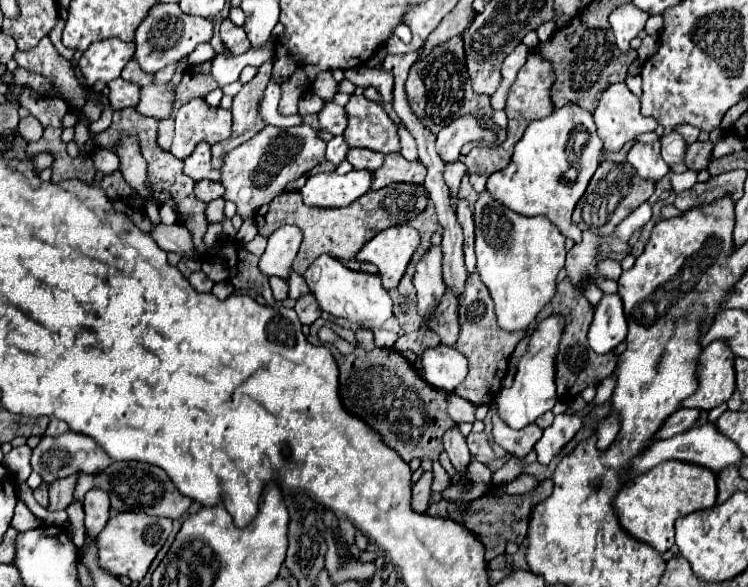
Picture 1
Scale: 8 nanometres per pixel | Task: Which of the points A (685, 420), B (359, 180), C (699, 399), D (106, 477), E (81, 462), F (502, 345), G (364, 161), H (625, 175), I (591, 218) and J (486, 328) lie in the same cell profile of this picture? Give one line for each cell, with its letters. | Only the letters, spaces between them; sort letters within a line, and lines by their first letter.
A
B
C
D
E
F J
G
H I

